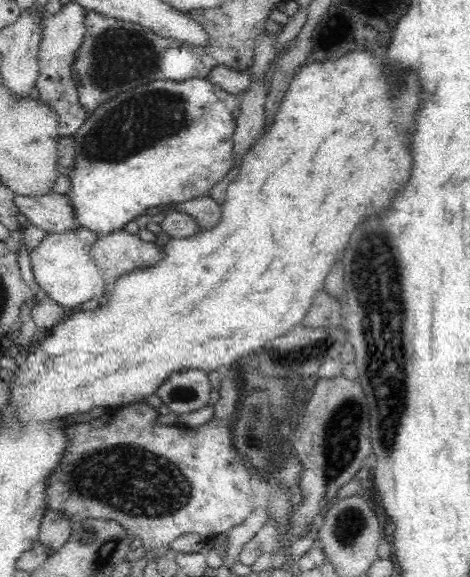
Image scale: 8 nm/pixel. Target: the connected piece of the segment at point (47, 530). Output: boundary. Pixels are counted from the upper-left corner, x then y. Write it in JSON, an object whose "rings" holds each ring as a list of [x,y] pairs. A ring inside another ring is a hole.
{"rings":[[[49,510],[44,514],[38,543],[47,552],[47,558],[57,553],[65,545],[70,539],[71,533],[72,525],[67,522],[67,518],[63,514],[54,513]]]}

